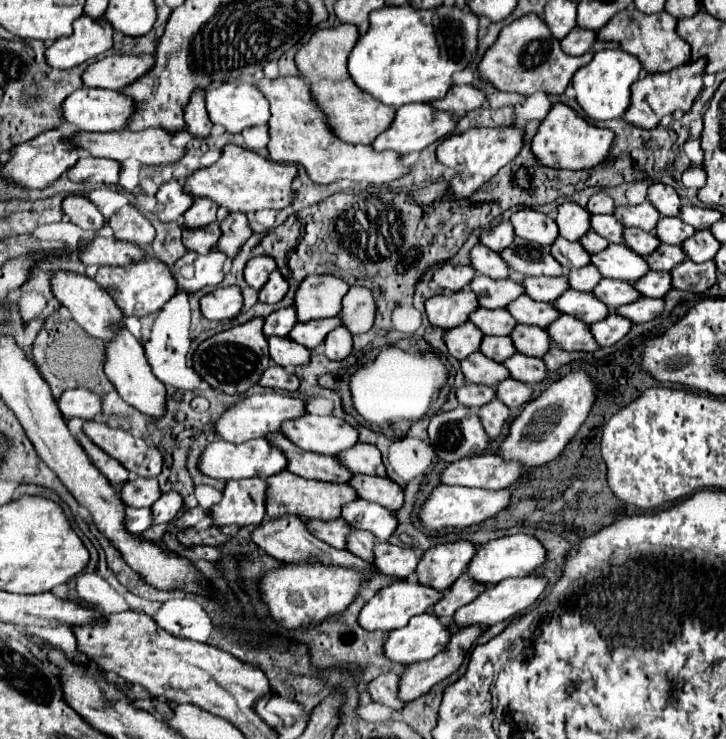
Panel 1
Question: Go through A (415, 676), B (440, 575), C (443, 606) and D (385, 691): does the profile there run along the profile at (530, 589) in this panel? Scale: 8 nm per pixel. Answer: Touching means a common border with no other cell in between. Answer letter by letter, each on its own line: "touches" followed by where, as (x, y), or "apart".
A: touches (473, 624)
B: apart
C: touches (470, 601)
D: apart

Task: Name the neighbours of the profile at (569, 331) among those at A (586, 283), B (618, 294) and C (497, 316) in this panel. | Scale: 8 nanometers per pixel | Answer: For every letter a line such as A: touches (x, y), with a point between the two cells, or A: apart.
A: apart
B: apart
C: apart

